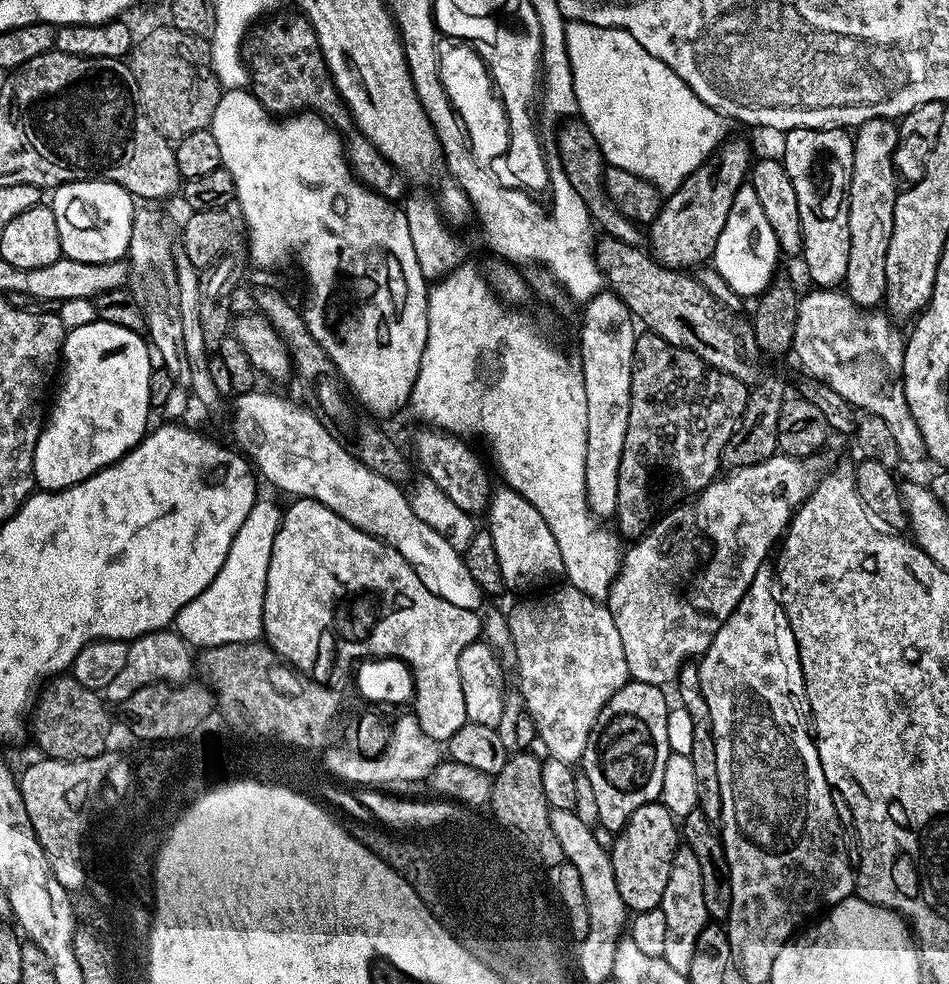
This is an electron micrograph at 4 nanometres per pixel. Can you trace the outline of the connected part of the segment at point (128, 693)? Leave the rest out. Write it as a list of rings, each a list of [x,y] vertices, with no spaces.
[[[175,630],[151,632],[145,636],[137,636],[128,644],[126,666],[113,680],[110,686],[102,689],[102,696],[109,705],[119,706],[126,698],[137,695],[142,686],[151,684],[187,684],[194,676],[194,652],[190,645]]]

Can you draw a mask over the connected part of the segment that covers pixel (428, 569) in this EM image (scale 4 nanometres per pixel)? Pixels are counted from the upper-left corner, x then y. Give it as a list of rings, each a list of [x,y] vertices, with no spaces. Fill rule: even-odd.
[[[260,391],[242,392],[235,397],[236,401],[232,404],[231,435],[243,441],[244,447],[240,452],[251,460],[255,471],[263,479],[265,476],[278,491],[289,492],[289,497],[322,502],[322,506],[334,510],[334,514],[346,518],[346,522],[358,526],[358,530],[377,536],[382,542],[398,550],[398,554],[402,554],[402,558],[410,562],[418,578],[422,578],[426,590],[438,594],[438,598],[446,598],[446,602],[454,602],[454,606],[459,608],[476,610],[481,607],[479,604],[486,600],[486,593],[480,589],[478,582],[474,582],[474,578],[470,578],[470,570],[466,570],[463,555],[456,552],[454,546],[450,546],[450,542],[446,542],[446,538],[438,534],[438,530],[434,530],[426,522],[422,522],[418,514],[414,514],[409,497],[406,492],[404,496],[405,489],[401,485],[382,478],[382,474],[374,474],[374,470],[358,462],[358,458],[351,456],[338,442],[334,442],[326,426],[322,426],[318,417],[303,403],[295,404],[294,401],[283,400],[272,392]]]

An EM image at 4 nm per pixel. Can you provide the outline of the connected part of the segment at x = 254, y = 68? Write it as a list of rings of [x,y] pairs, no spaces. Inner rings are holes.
[[[303,14],[282,15],[269,19],[269,24],[262,25],[260,29],[257,27],[243,46],[252,95],[258,98],[258,102],[262,102],[266,111],[277,118],[287,118],[301,112],[323,116],[324,121],[340,133],[348,163],[356,173],[356,179],[387,200],[399,201],[405,195],[405,177],[392,167],[392,163],[379,152],[374,142],[360,133],[360,128],[340,97],[340,91],[336,89],[336,83],[332,81],[312,23]]]

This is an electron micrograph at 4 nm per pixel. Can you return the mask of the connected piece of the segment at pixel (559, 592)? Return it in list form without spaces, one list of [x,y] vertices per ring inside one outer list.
[[[553,587],[531,598],[517,599],[520,601],[512,609],[507,609],[506,615],[516,651],[514,675],[520,679],[518,691],[524,699],[528,717],[534,722],[539,743],[544,743],[548,756],[575,765],[583,761],[586,742],[602,706],[606,706],[608,699],[623,684],[628,683],[630,677],[626,666],[626,650],[622,650],[622,637],[618,635],[618,626],[614,626],[614,618],[607,603],[590,598],[577,588],[560,587]]]

